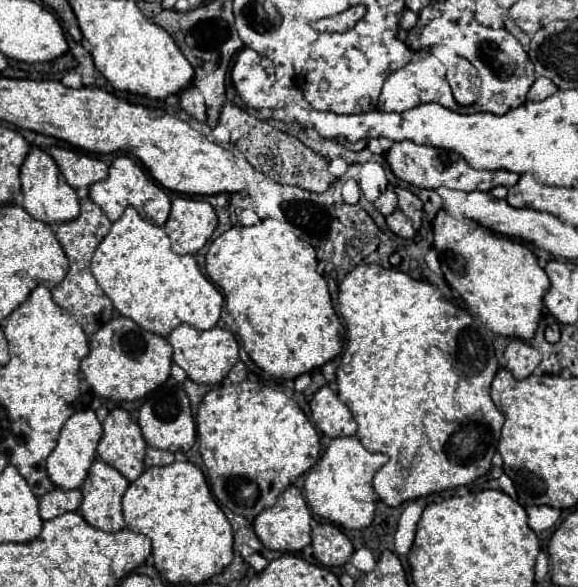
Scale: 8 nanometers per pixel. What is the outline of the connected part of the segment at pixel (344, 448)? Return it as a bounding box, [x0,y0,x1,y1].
[305,437,389,530]

